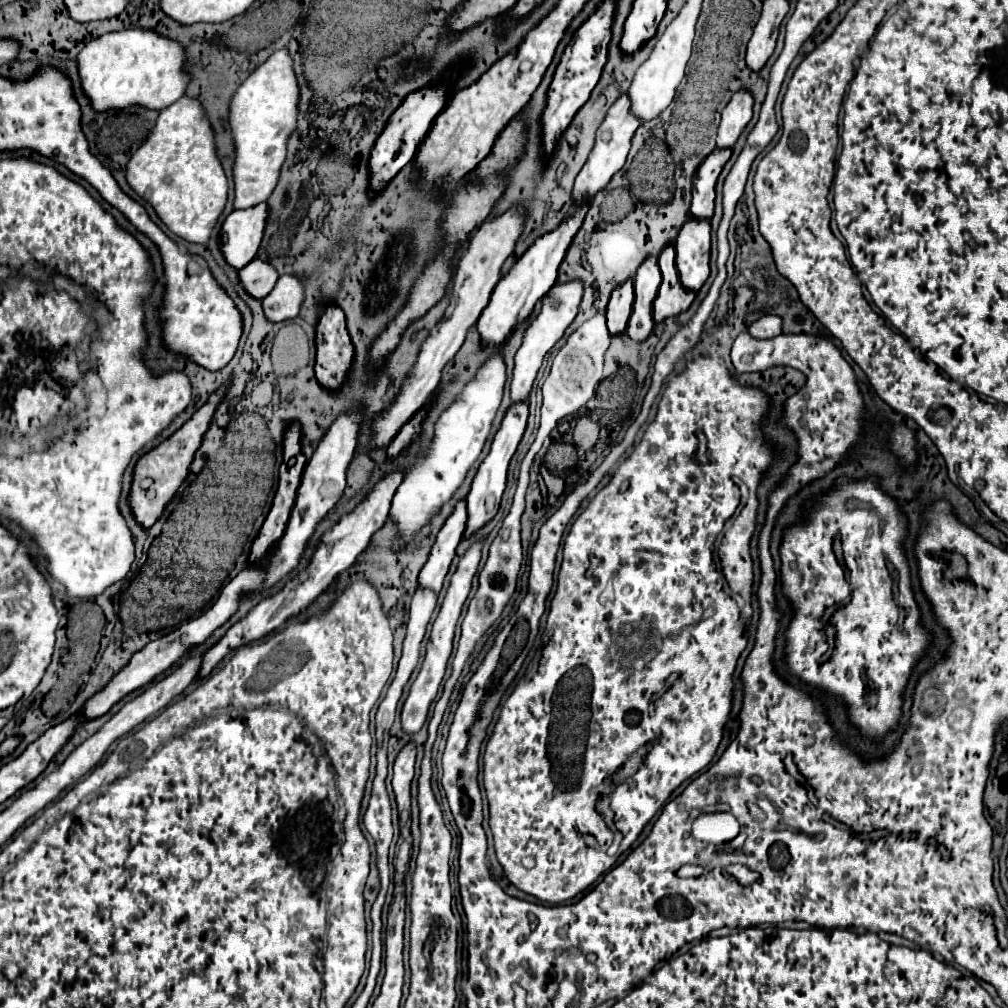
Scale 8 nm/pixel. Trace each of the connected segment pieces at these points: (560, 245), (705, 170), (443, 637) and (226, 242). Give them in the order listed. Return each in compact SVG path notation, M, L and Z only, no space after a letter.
M582 204L582 208L574 208L574 212L570 216L566 216L566 220L562 220L562 224L554 230L548 232L546 236L540 236L526 252L524 256L512 266L512 270L496 284L492 296L490 296L490 304L482 310L482 316L478 318L478 332L482 336L484 342L488 344L502 344L510 338L512 328L516 328L522 320L530 318L534 304L552 288L552 284L558 278L558 266L566 256L566 250L572 242L572 238L576 236L576 232L582 226L582 220L588 212L590 204Z
M714 148L710 156L706 156L704 164L698 166L694 174L694 188L692 188L692 206L690 214L700 220L710 220L714 212L714 188L716 180L730 158L730 148Z
M476 542L472 544L464 556L460 558L458 562L458 568L450 580L450 588L444 596L444 602L440 606L440 612L432 624L432 632L430 632L430 640L428 640L428 646L426 646L426 656L424 656L424 662L420 666L420 672L416 676L416 680L412 682L410 686L410 692L408 692L408 698L404 702L404 708L402 708L402 728L404 732L408 734L414 734L422 728L426 716L428 716L428 708L430 708L430 702L434 700L436 692L438 692L438 686L442 682L442 676L446 672L446 664L448 664L448 658L450 658L450 652L452 652L452 640L454 640L454 628L456 628L456 622L460 618L460 612L462 612L462 604L466 602L468 594L470 594L470 586L472 586L472 578L478 570L478 562L480 562L480 550L482 550L482 544Z
M266 204L246 210L234 210L222 224L222 256L234 270L244 268L258 252L264 224L268 218Z

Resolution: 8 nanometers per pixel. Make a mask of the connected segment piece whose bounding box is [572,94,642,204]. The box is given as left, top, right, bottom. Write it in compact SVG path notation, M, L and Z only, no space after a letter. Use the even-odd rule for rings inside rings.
M622 94L622 96L612 104L612 108L608 110L604 122L600 124L600 128L598 128L598 132L596 132L596 144L594 144L594 148L592 148L592 152L590 152L584 168L580 170L580 174L578 174L578 178L576 178L576 184L574 184L572 198L574 198L576 204L580 204L584 198L592 198L592 196L594 196L598 190L602 190L602 188L610 182L610 178L624 166L626 156L628 156L628 150L630 150L630 140L632 140L636 128L642 124L642 122L638 120L638 116L632 114L630 106L632 106L632 104L630 104L630 96L628 96L628 94Z

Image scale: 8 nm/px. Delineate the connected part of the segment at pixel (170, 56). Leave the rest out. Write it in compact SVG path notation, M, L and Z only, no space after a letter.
M128 28L104 34L86 44L76 62L82 92L96 112L126 110L130 106L162 110L174 104L190 82L190 76L182 70L186 62L184 48L154 30Z

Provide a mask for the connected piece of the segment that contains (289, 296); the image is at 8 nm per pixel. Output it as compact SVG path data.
M280 276L272 292L262 300L268 322L282 322L296 318L302 304L302 282L298 276Z

